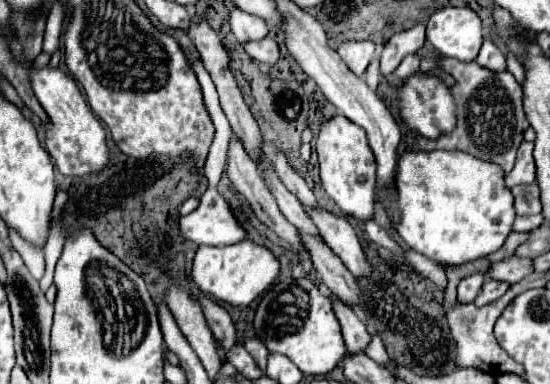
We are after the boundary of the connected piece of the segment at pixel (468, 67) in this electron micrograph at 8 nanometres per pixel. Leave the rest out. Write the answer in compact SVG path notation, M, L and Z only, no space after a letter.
M442 58L440 68L456 78L456 86L452 94L458 104L458 126L450 136L440 136L438 140L418 138L420 150L436 150L436 148L458 148L476 158L490 160L500 164L508 174L514 166L518 146L524 140L524 130L530 126L522 106L522 86L514 80L510 72L494 74L476 62L460 62L456 58Z

